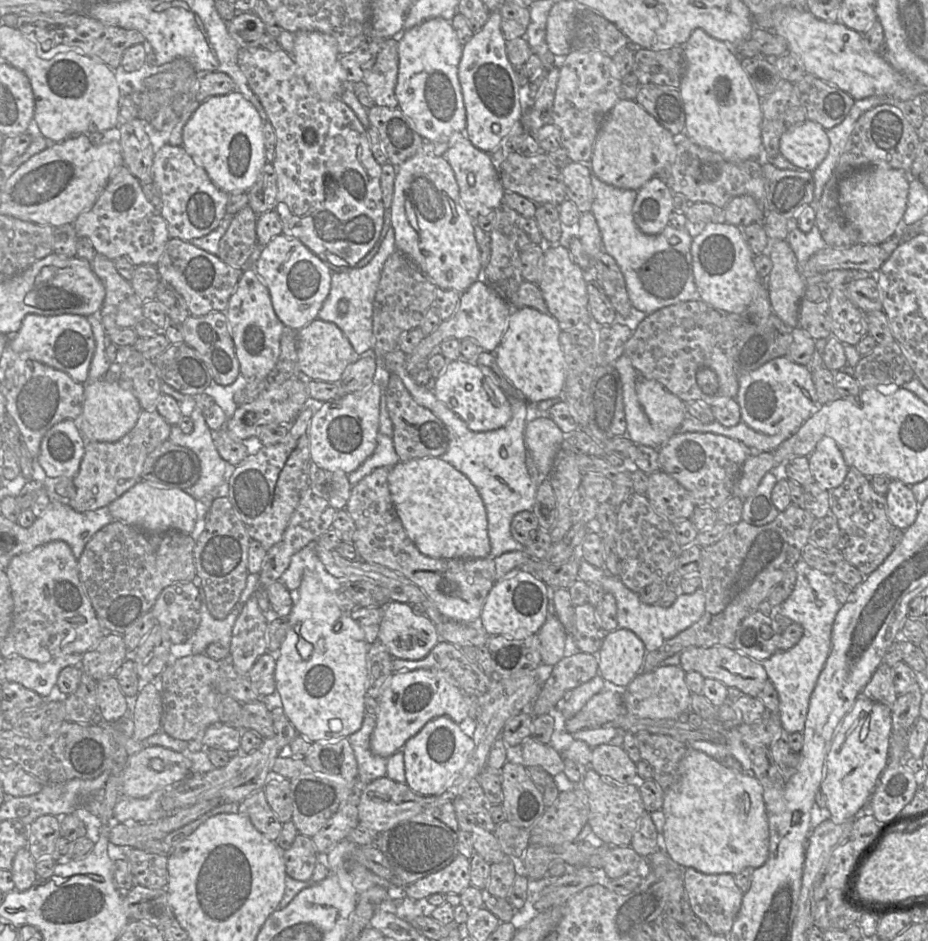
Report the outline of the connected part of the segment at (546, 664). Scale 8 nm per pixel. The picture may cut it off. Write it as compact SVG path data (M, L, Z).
M556 615L547 617L537 632L537 636L540 641L541 661L544 669L553 667L569 651L576 650L571 647L570 637Z

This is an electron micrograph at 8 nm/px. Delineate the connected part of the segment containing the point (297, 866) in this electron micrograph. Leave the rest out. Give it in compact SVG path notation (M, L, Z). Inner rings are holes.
M299 833L291 847L283 851L287 875L298 881L309 880L322 856L312 838Z

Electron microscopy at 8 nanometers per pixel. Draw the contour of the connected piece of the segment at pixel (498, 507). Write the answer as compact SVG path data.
M395 349L386 354L383 359L377 358L376 382L380 383L380 394L381 387L383 393L387 391L389 374L396 373L415 402L429 409L444 423L449 432L450 441L447 451L441 457L468 477L483 500L491 546L489 557L496 558L504 553L523 550L524 546L511 534L511 522L515 514L523 510L532 511L539 484L533 482L526 468L527 448L524 431L528 401L508 397L511 418L504 427L491 431L472 431L460 417L436 398L433 391L426 386L418 385L411 378L406 369L406 356L400 349Z

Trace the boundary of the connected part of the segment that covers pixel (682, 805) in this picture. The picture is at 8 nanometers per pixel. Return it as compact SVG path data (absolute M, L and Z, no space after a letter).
M687 748L676 773L676 780L664 792L665 823L661 848L672 860L704 874L736 875L747 867L759 868L769 857L769 822L763 787L751 773L739 773L702 751Z

